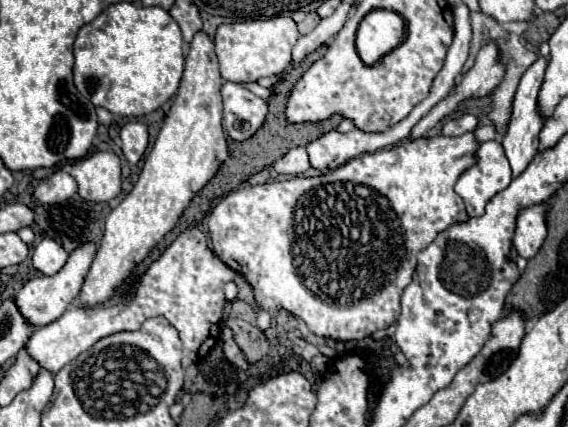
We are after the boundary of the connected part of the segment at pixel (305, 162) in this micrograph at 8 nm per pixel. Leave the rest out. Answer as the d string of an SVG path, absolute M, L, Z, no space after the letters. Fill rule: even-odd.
M295 147L293 151L285 153L281 159L277 159L273 163L273 169L279 173L279 175L287 175L287 177L293 177L293 175L303 175L307 169L309 169L309 155L305 151L305 147Z

